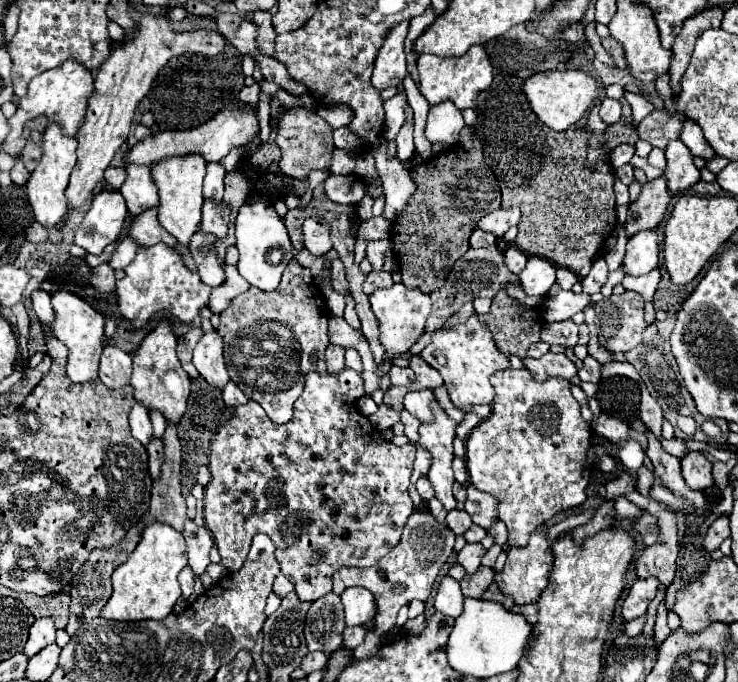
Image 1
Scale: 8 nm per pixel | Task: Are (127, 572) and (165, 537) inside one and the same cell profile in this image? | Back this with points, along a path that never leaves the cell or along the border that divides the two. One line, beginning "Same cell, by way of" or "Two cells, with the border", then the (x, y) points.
Same cell, by way of (149, 560)

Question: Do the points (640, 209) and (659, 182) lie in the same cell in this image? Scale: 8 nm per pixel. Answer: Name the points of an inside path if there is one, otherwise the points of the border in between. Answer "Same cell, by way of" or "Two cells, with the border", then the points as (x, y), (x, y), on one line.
Same cell, by way of (649, 195)

